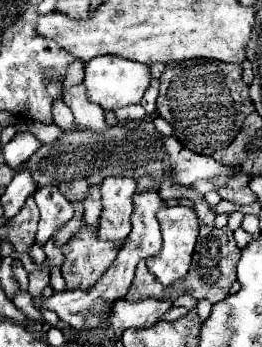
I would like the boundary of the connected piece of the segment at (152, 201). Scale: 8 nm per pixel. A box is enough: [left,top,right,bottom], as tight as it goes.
[33,174,167,330]

